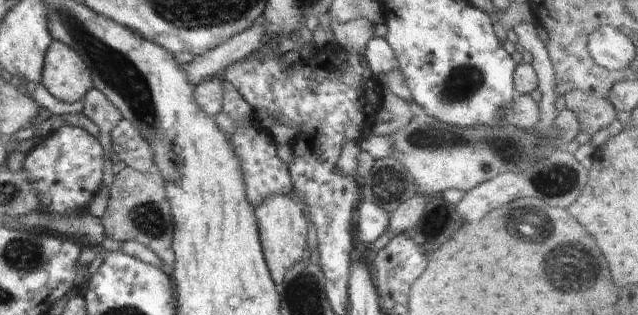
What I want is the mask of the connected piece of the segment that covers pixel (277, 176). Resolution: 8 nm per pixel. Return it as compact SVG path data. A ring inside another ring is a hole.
M225 79L223 85L223 99L221 99L221 112L229 115L233 122L233 131L227 133L229 143L233 145L233 153L239 161L243 183L245 183L245 197L251 207L259 207L269 195L289 195L292 190L291 173L289 167L277 155L277 149L272 141L269 129L265 128L256 117L251 117L253 107L241 96L241 93Z

